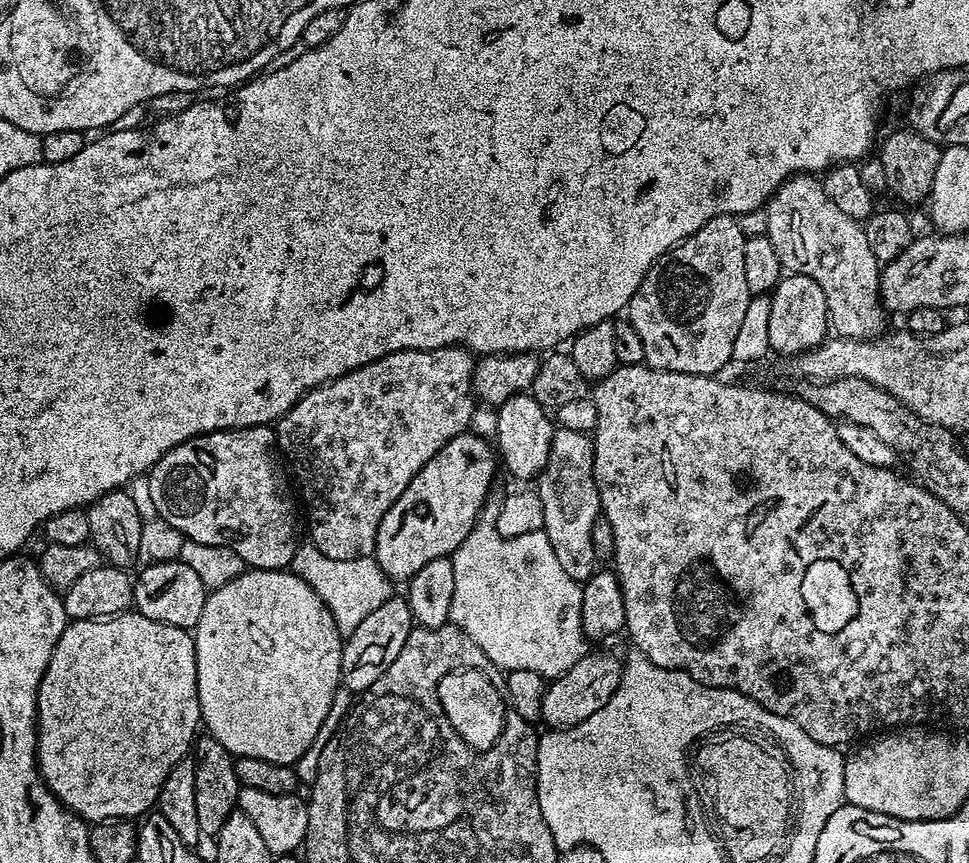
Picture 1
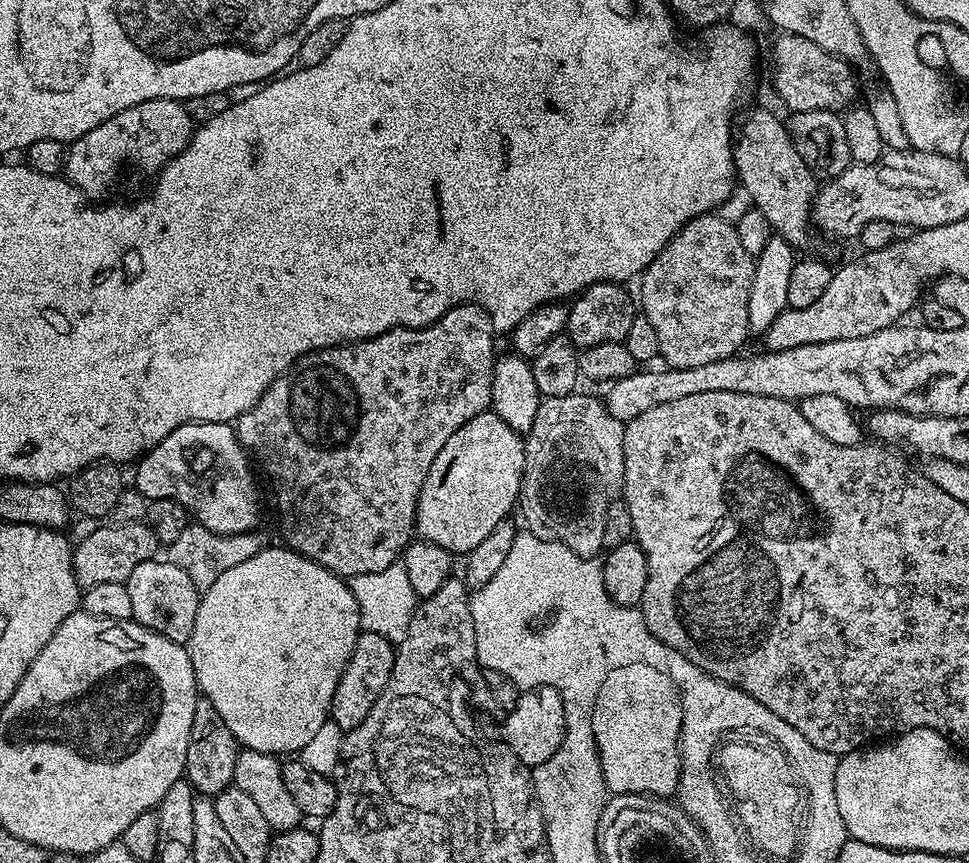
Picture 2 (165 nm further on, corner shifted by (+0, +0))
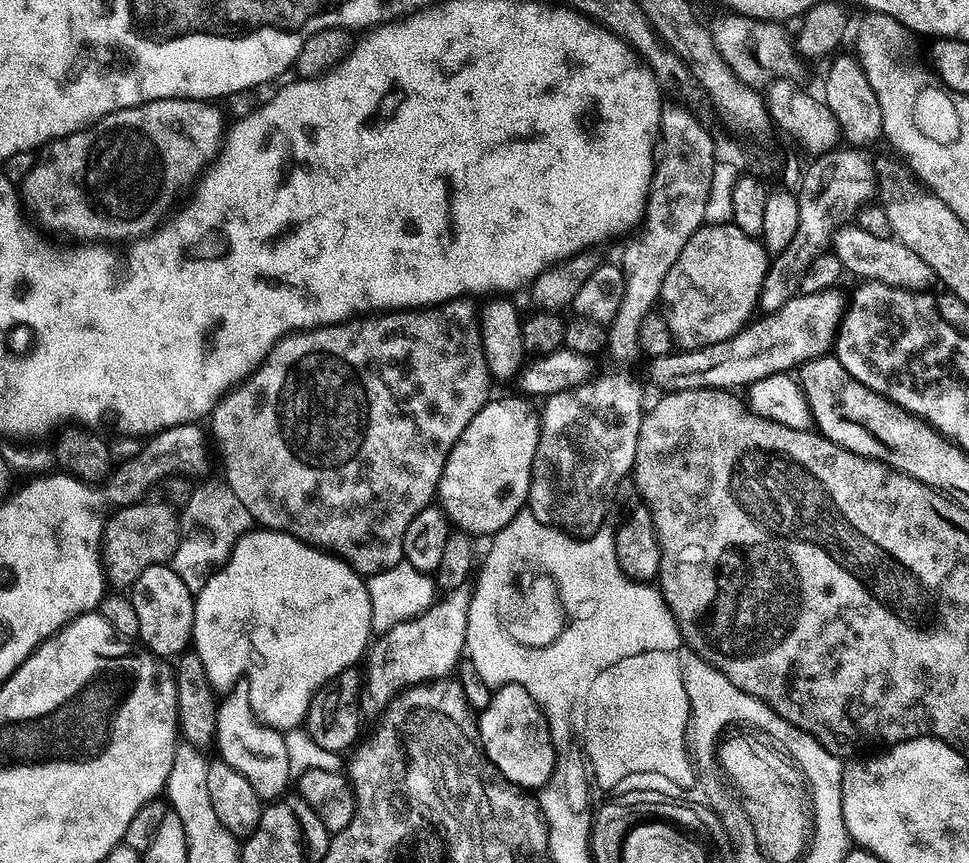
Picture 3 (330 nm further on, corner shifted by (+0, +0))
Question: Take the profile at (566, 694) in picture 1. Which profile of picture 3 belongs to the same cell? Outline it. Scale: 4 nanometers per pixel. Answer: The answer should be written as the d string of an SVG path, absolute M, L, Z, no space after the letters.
M517 684L495 689L487 706L479 709L480 747L488 760L507 780L525 790L539 790L548 783L556 768L556 751L542 710Z

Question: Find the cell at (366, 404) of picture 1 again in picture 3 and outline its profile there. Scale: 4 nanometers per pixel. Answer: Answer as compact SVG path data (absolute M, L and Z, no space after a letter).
M468 298L447 300L445 304L433 304L430 308L402 308L360 314L340 324L322 324L289 332L265 354L264 361L257 364L247 378L217 400L211 410L210 421L212 436L216 439L216 448L224 463L222 479L246 506L260 528L285 532L304 544L331 552L365 578L382 570L390 570L404 560L406 526L410 526L420 511L437 499L448 455L454 450L458 438L462 438L462 430L470 426L470 418L474 418L474 414L478 414L478 410L488 403L488 391L494 387L492 375L486 366L486 354L482 350L478 308L472 303Z

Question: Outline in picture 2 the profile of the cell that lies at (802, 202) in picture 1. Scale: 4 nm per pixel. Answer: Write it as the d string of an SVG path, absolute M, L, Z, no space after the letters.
M764 108L754 109L741 124L739 121L732 157L739 183L752 196L756 209L766 214L766 222L770 222L773 233L793 246L800 246L810 229L818 181L788 137L785 121Z

